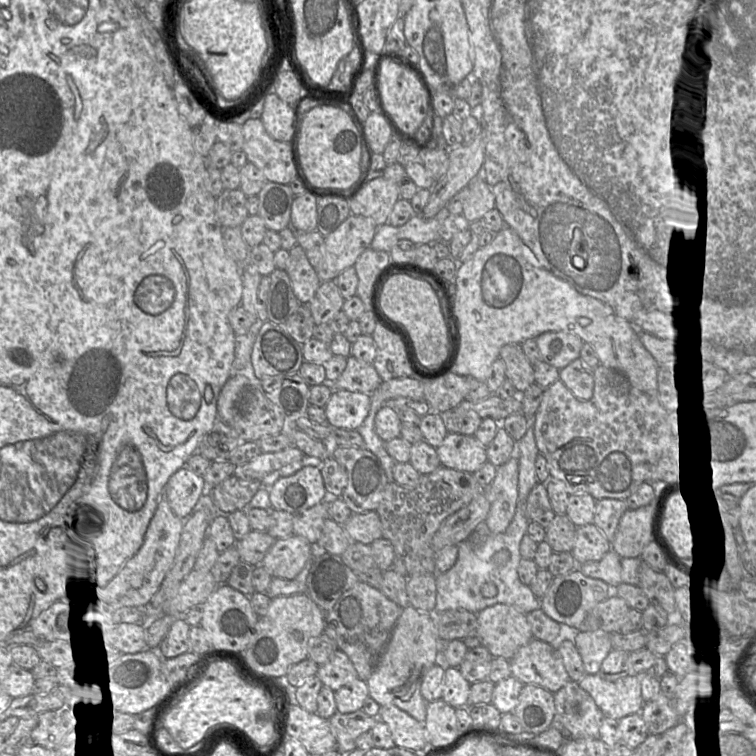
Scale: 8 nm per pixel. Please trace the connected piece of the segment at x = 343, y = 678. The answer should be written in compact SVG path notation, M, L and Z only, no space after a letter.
M338 649L324 664L319 665L317 676L323 686L334 692L358 679L357 672L349 657Z

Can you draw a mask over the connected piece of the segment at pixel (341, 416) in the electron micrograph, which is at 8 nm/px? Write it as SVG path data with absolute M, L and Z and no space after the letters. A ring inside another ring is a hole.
M333 390L324 407L327 424L356 430L370 410L370 395L349 390Z

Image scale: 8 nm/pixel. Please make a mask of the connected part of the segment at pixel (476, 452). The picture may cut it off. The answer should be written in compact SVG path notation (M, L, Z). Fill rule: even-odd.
M448 433L436 452L441 466L474 473L487 462L486 447L474 435Z

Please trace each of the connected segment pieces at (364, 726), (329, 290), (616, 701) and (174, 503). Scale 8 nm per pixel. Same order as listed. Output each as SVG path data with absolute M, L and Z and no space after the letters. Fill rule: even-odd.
M363 711L342 714L336 712L329 723L337 742L337 749L347 754L356 749L356 739L363 733L370 732L378 717L370 717Z
M333 280L323 281L314 297L308 302L315 325L327 324L342 310L344 298Z
M586 674L578 684L590 694L604 717L620 720L640 713L645 703L641 694L643 675L626 675L607 681L599 674Z
M182 467L168 480L165 493L172 511L185 520L205 493L204 477L187 467Z

